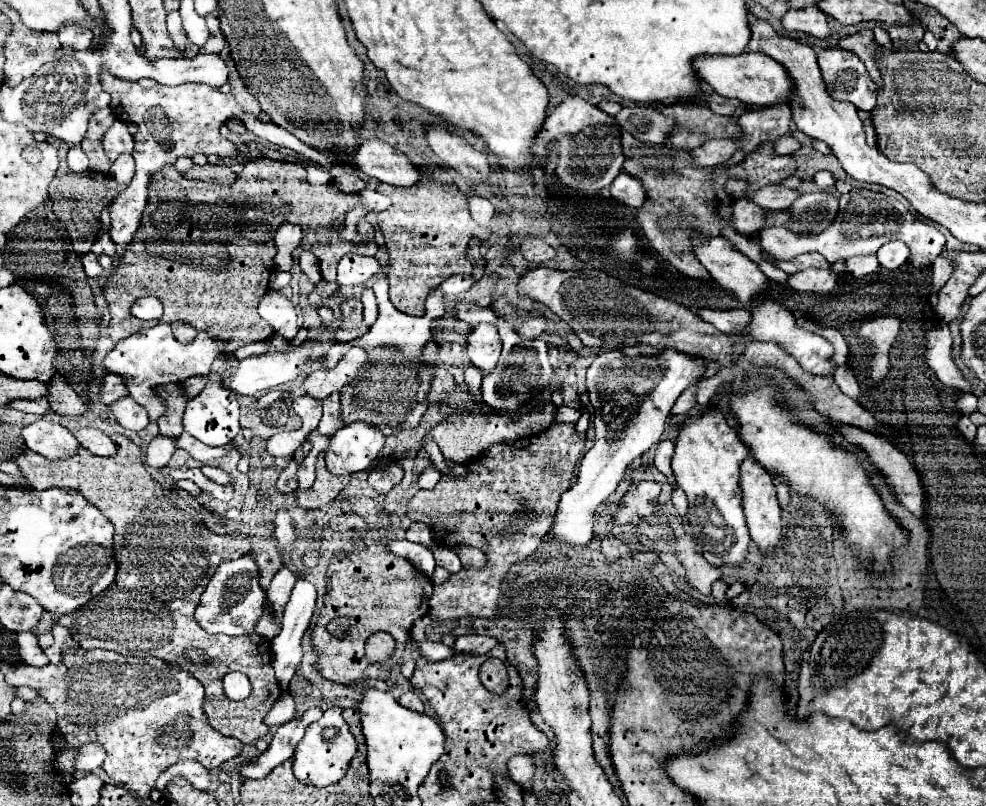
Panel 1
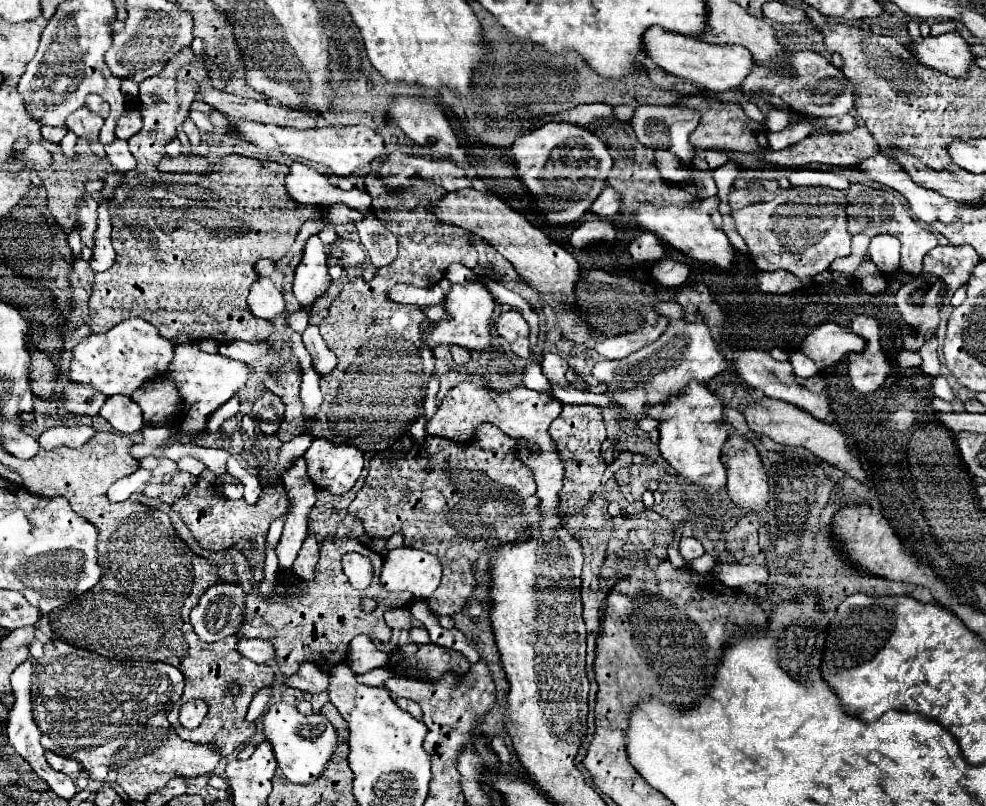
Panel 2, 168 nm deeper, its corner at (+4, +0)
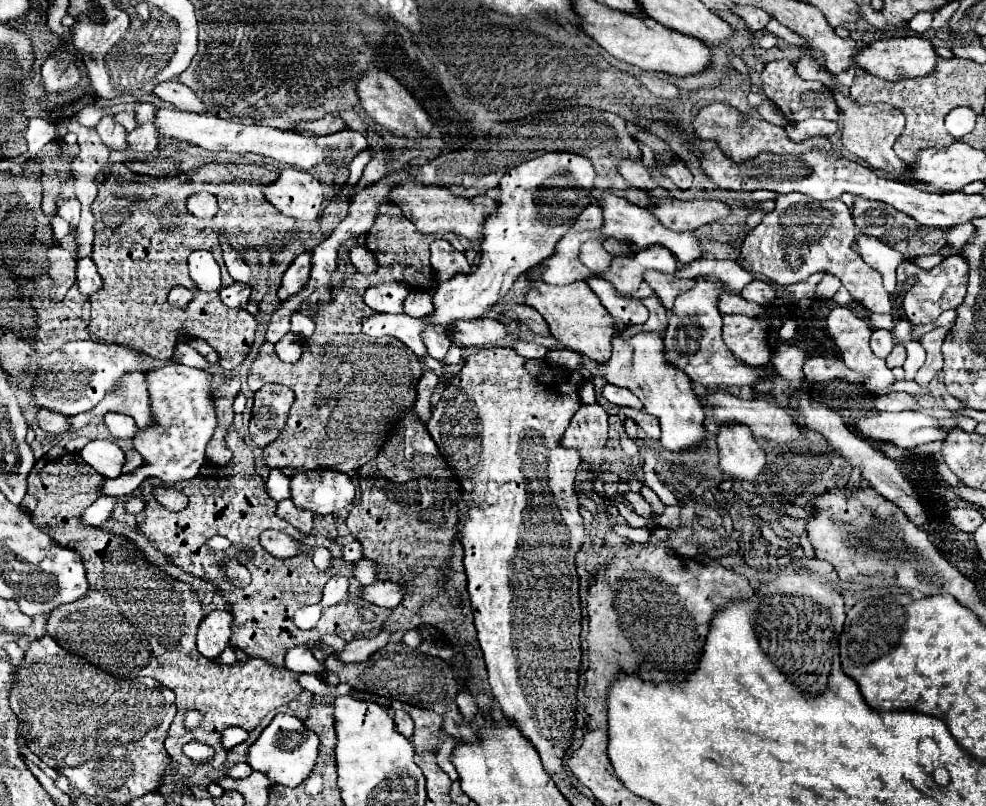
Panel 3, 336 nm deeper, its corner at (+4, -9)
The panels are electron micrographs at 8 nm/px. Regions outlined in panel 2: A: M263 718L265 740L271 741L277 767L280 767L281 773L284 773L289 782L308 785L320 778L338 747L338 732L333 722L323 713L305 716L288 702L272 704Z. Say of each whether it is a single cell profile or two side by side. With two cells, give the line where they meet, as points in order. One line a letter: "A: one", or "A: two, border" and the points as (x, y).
A: one

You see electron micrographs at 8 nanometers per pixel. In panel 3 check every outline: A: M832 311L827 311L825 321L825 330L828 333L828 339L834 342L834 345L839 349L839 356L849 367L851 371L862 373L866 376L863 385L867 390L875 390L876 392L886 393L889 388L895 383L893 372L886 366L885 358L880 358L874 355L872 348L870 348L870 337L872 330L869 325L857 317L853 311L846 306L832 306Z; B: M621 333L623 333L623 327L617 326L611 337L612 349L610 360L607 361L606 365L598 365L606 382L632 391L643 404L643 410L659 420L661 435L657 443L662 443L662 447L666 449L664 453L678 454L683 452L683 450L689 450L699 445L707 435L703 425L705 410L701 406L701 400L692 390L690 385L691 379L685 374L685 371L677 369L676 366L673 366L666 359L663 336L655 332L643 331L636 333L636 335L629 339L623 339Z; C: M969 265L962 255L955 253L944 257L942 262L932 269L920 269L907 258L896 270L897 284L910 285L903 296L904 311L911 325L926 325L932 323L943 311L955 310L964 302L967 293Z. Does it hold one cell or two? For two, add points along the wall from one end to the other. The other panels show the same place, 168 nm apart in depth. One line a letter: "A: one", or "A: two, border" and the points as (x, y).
A: one
B: one
C: one

